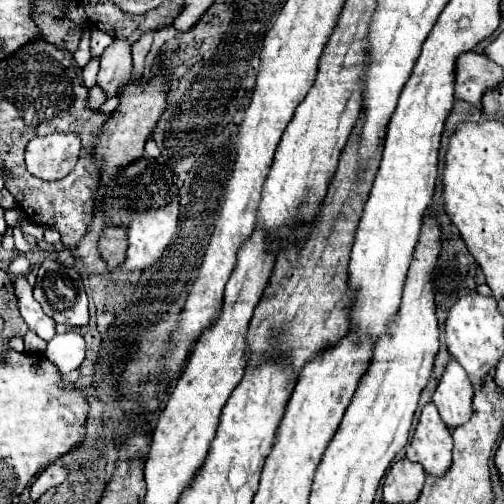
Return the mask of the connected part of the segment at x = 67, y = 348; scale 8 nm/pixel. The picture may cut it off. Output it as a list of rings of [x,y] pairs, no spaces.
[[[67,331],[61,335],[55,335],[45,349],[47,361],[51,361],[61,373],[69,373],[79,369],[79,365],[85,359],[85,341],[79,333]]]

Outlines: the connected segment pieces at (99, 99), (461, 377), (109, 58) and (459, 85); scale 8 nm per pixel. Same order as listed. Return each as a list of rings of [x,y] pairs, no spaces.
[[[95,85],[95,87],[89,89],[89,107],[91,109],[101,107],[105,101],[107,101],[107,95],[105,95],[105,91],[99,85]]]
[[[449,359],[433,393],[433,403],[437,405],[439,415],[447,427],[457,427],[471,417],[471,397],[473,385],[467,373],[455,359]]]
[[[115,39],[101,55],[97,83],[107,91],[109,97],[113,97],[129,79],[131,79],[131,41]]]
[[[461,53],[455,63],[455,97],[479,105],[483,91],[503,81],[503,69],[481,53]]]

